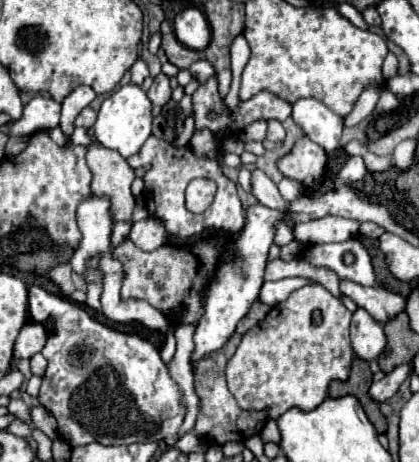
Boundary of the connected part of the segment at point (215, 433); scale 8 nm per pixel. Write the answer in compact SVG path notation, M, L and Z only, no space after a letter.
M255 302L249 310L249 314L239 322L233 338L215 354L211 354L209 358L205 360L199 360L195 364L195 390L197 390L197 396L201 400L201 410L199 410L199 416L197 416L197 424L195 424L195 432L199 438L205 438L213 444L225 444L229 440L235 440L235 442L245 442L249 436L253 434L259 434L263 424L267 422L267 410L261 410L261 412L249 412L249 410L243 410L239 408L239 404L235 402L233 394L229 392L227 388L227 382L225 382L225 364L227 360L235 354L235 348L239 346L243 334L255 326L259 320L265 318L265 314L269 312L271 308L265 306L263 302Z

